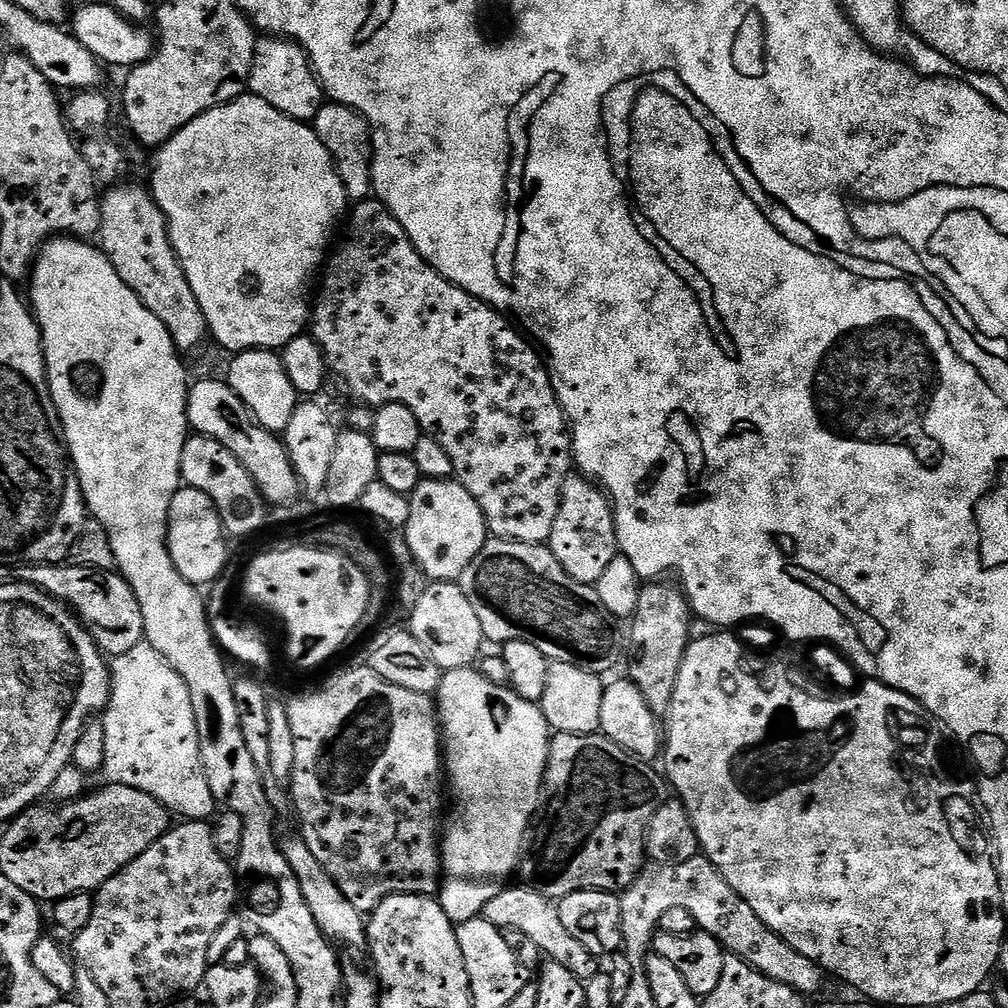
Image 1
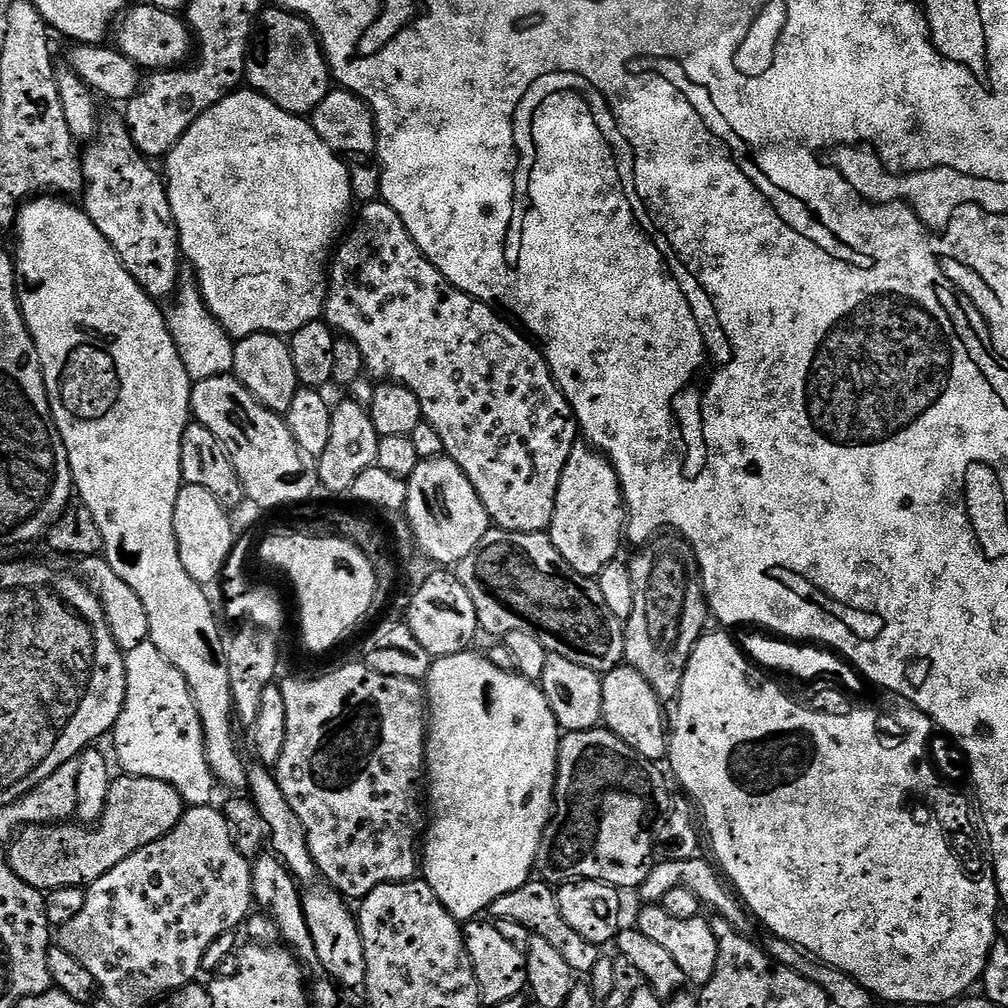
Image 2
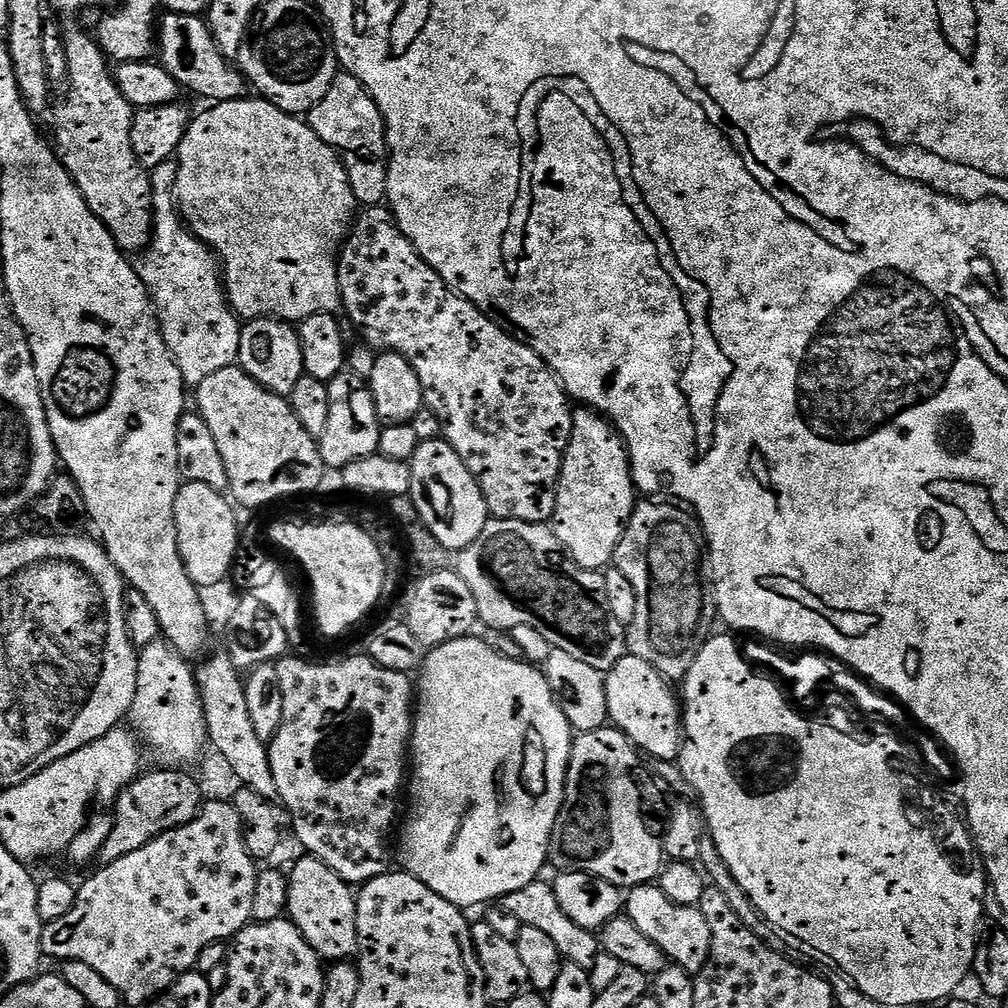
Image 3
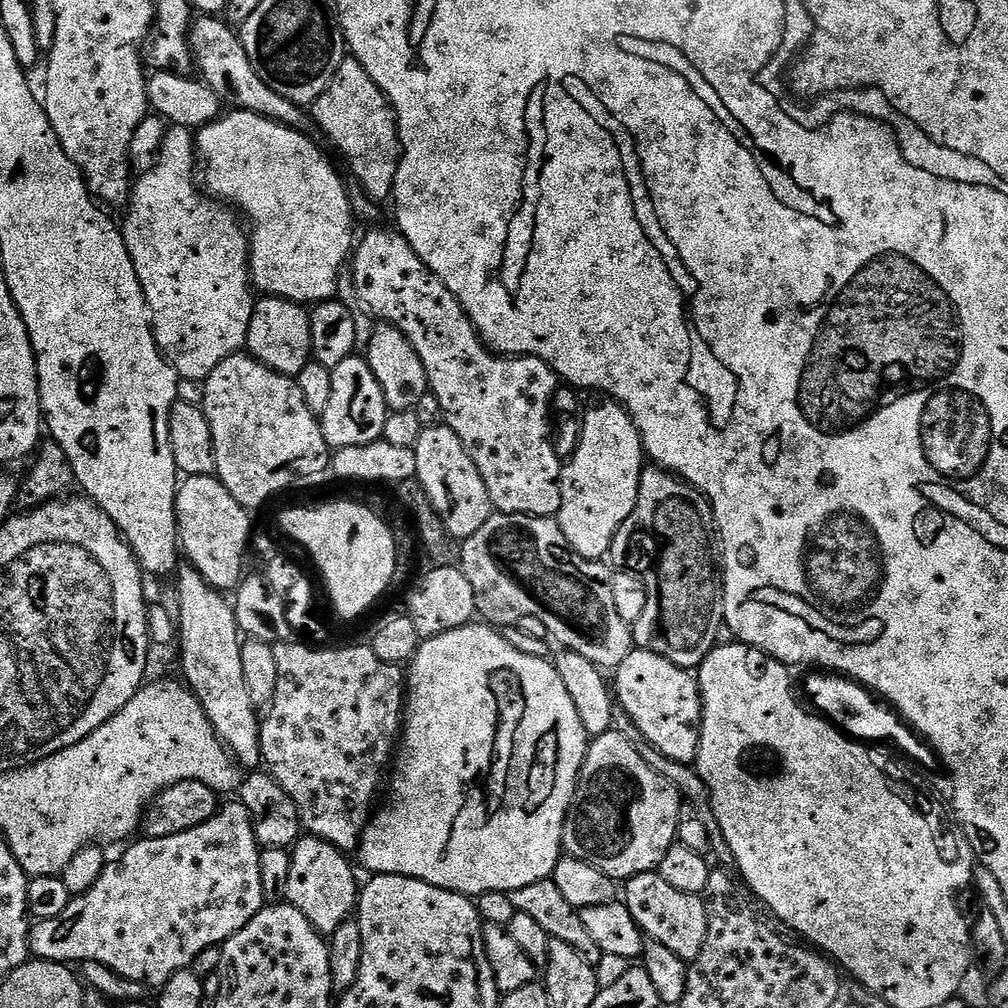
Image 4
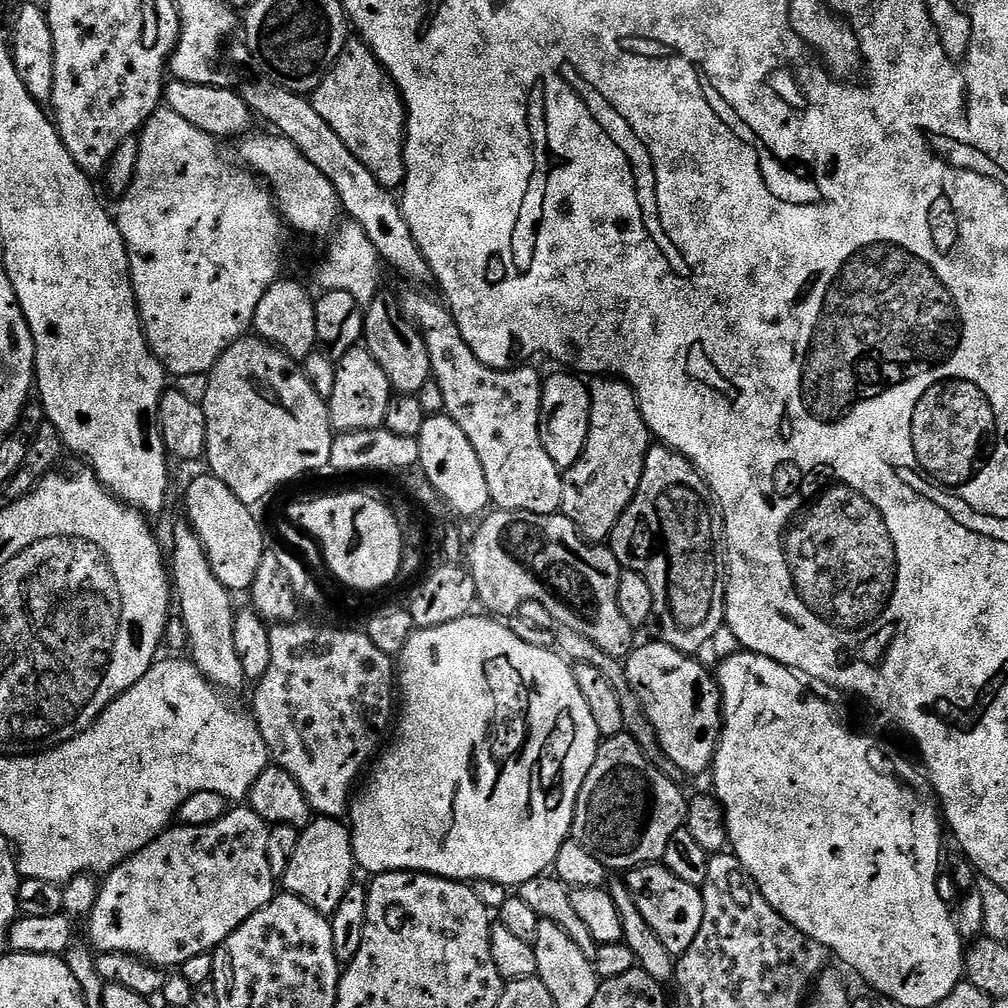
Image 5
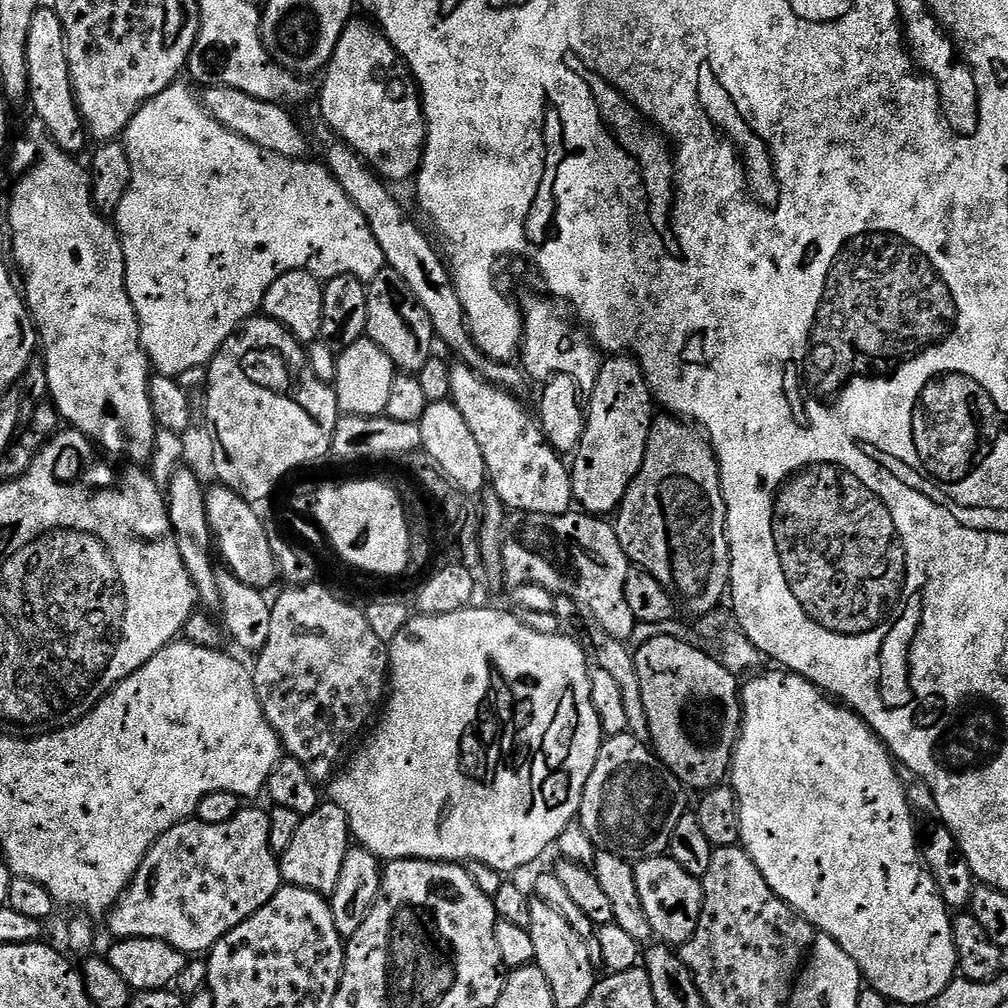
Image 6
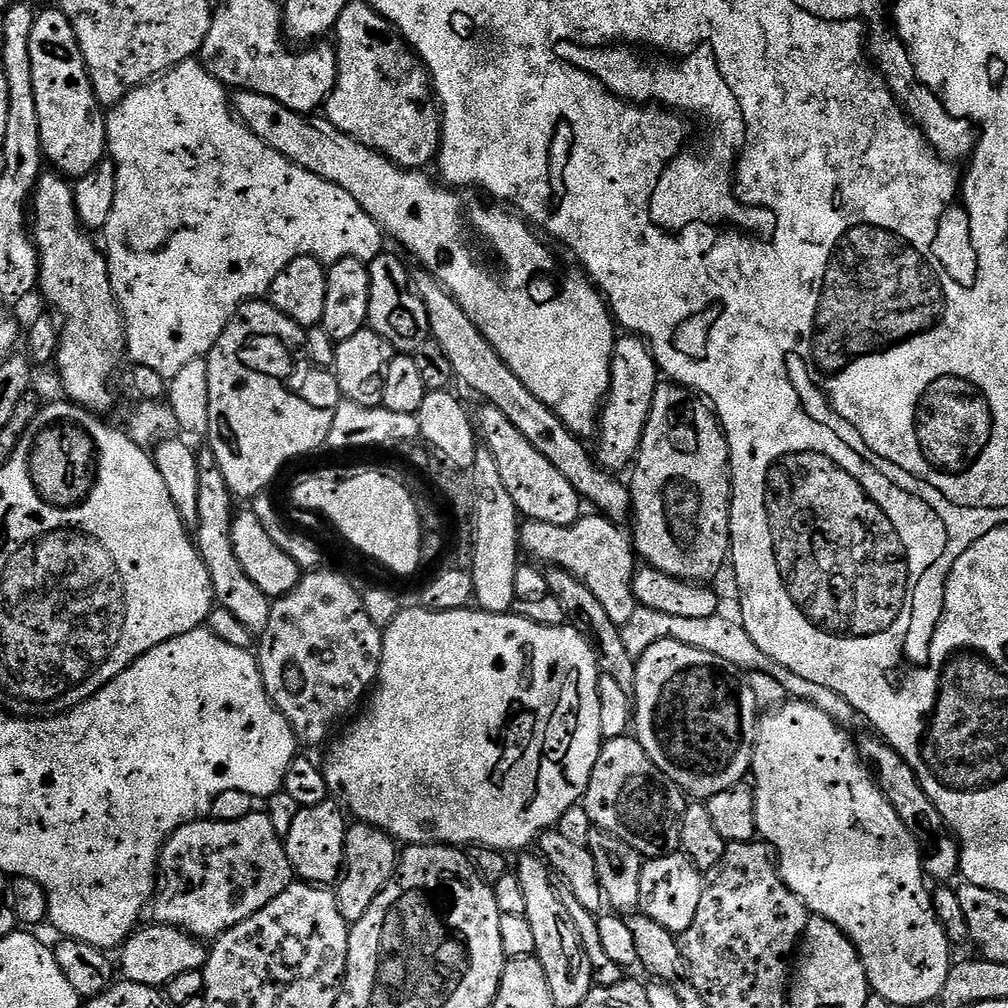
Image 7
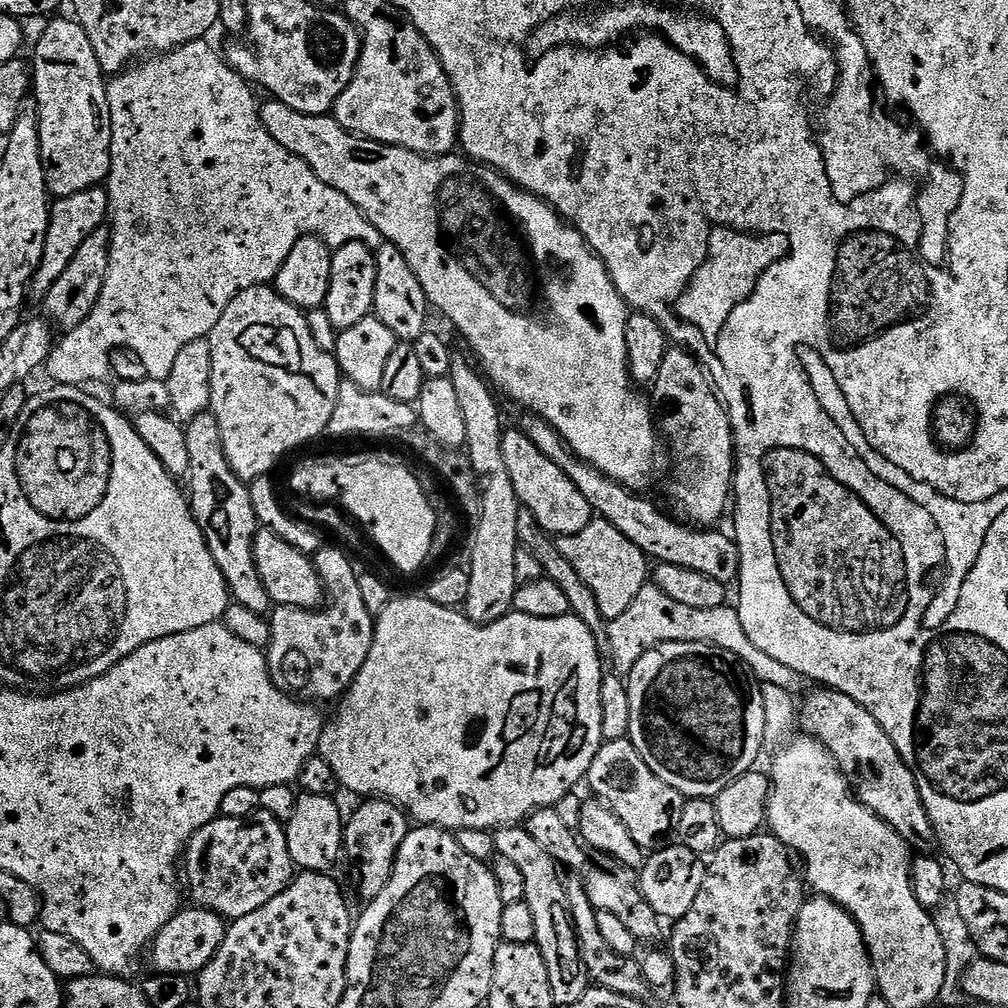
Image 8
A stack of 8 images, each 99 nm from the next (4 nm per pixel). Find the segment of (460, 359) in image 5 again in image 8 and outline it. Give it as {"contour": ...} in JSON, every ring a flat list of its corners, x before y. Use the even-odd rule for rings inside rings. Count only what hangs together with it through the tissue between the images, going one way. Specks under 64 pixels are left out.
{"contour":[[505,431,502,455,506,458,506,470,510,470,510,482,514,482,516,497,523,507,530,510,530,514,534,514,534,518,538,518,545,532,559,538,586,530,588,523,594,519,590,502,586,502,582,490,578,490,578,486,546,454,542,454,542,450,538,450,524,432]]}

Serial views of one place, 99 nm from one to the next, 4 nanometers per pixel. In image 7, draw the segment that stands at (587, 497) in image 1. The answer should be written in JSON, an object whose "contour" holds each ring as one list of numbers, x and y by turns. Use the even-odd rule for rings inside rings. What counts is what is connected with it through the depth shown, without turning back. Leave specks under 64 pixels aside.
{"contour":[[617,335,610,362,608,395,604,398,598,417,598,431,594,436,594,456,601,468,627,469,635,461,642,434,646,430,646,418,650,418,650,406,654,402,656,386,661,380,662,373,656,367,651,348,639,336]]}

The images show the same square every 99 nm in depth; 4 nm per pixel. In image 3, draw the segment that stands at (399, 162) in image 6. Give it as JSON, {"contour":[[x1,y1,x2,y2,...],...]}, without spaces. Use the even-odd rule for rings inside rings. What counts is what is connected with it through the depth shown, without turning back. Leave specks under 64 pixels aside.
{"contour":[[341,71,330,82,326,98,306,113,306,122,344,161,357,205,383,205,388,194,388,135,382,114,366,86,362,86,358,78]]}

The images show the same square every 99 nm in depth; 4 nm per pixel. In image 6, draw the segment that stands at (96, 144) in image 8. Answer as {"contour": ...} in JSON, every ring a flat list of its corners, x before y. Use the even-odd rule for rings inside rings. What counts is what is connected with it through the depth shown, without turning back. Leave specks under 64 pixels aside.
{"contour":[[41,6,34,14,34,22,30,25,30,42,26,45,26,66,29,67,30,72,28,100,33,110,36,111,35,119,43,124,45,132,62,151,80,154,84,143,89,143,90,137,76,105,64,27,55,7]]}

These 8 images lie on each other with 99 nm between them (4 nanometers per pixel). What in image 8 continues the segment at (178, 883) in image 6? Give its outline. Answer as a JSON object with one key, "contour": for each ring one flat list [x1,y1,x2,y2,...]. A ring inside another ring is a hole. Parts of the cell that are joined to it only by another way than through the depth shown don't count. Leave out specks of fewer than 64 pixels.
{"contour":[[263,810,246,818,220,816,202,826,202,830,192,835,182,857,182,872,188,875,186,892,192,895,191,903,198,908,209,908,211,912,233,921,246,914,254,914,254,910,266,906,270,898,278,898,278,894,282,894,282,890,286,890,286,886,294,879,294,865,284,829,281,821]]}

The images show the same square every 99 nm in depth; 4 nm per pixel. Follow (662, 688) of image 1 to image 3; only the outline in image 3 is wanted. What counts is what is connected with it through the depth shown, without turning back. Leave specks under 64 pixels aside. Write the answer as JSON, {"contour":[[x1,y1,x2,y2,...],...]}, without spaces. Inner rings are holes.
{"contour":[[644,498,637,503,635,510,632,512,630,522,626,526,626,530,616,547,614,566,618,570,622,570,622,574,626,574,626,578,630,578,630,586,634,586,634,594,638,594,638,611,634,614,634,622,627,625,626,628,627,651,631,655,650,662,650,666,658,669,665,680,676,682,688,673,690,666,694,662,694,658,698,654,698,650,708,641,708,637,711,636,711,622,717,611,714,607,713,597,710,595,709,585,706,583,706,541,704,530,700,527,699,519,687,507,681,506,679,503,664,502,668,504,659,504,656,500,659,499]]}

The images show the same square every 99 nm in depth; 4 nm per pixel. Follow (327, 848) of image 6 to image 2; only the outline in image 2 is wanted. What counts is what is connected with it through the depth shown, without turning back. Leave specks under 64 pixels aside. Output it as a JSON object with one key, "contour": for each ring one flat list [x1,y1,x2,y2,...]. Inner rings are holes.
{"contour":[[324,882,313,883,303,893,302,899,306,926,310,926,310,938,314,938,314,959,324,967,323,975,335,981,341,989,363,989,366,982,366,954,362,946,360,922,353,909,352,912,348,909,349,901]]}

